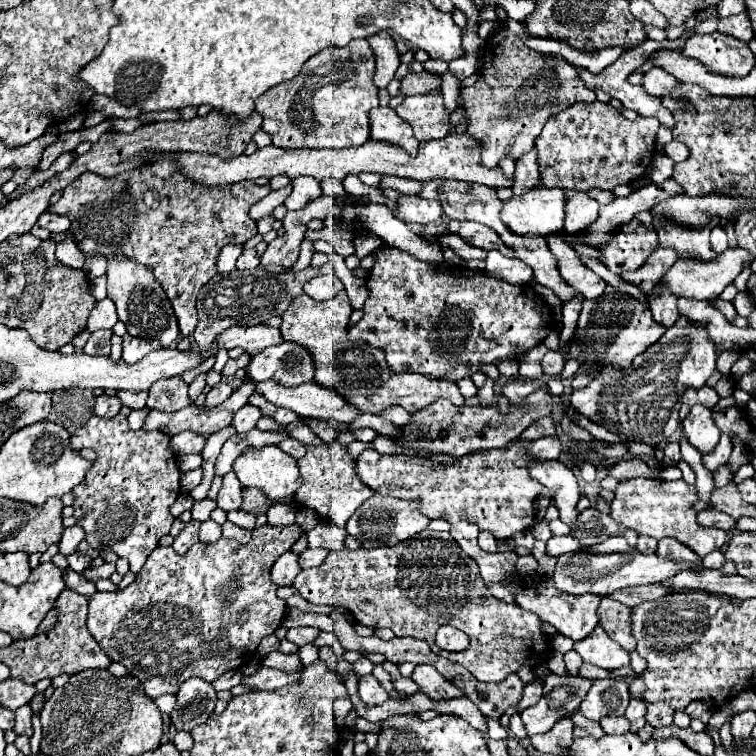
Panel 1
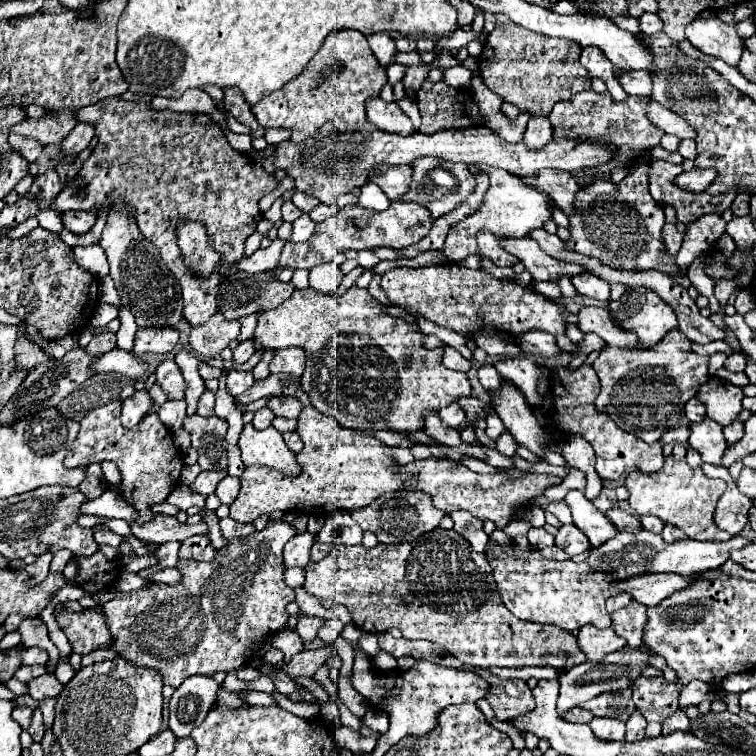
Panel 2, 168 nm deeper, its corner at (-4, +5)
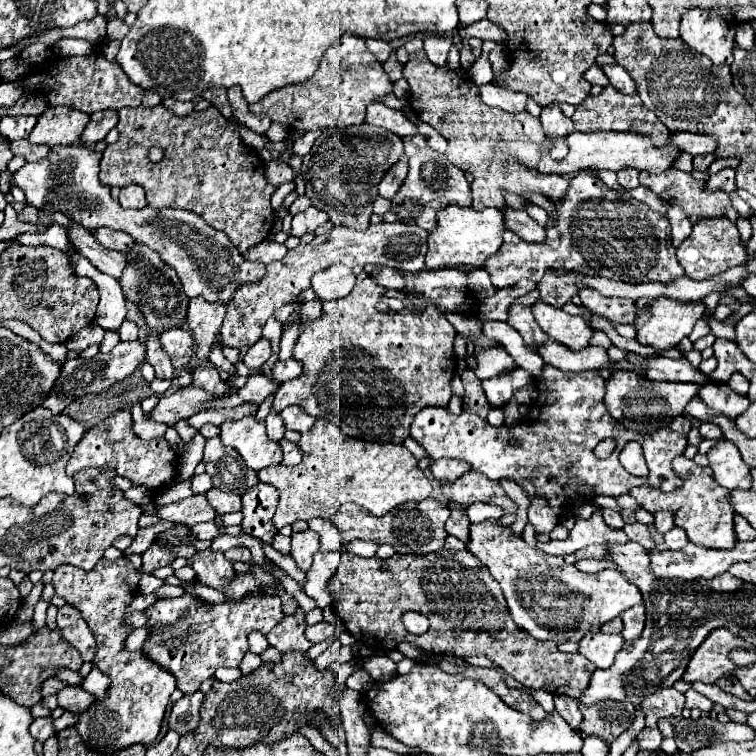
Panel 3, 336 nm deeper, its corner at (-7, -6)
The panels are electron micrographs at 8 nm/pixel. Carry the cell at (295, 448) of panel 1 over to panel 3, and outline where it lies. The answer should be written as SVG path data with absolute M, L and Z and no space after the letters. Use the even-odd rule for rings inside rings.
M282 439L280 441L280 447L282 447L282 451L284 451L284 465L296 465L296 463L300 463L300 459L302 459L302 449L296 445L296 443L290 443L290 441L286 441L286 439Z

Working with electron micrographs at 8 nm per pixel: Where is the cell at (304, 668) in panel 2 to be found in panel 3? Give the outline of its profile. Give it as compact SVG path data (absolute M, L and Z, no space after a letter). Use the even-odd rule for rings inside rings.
M332 641L330 645L328 645L328 649L322 653L322 655L318 655L316 657L316 661L314 661L314 665L316 665L316 669L320 671L324 671L324 669L328 669L334 661L336 661L336 657L338 657L338 651L340 651L340 641Z

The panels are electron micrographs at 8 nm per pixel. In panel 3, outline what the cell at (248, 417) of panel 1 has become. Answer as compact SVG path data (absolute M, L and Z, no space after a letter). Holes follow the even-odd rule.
M270 413L266 417L266 433L272 441L280 441L282 435L284 435L284 423L282 423L282 417L278 413Z

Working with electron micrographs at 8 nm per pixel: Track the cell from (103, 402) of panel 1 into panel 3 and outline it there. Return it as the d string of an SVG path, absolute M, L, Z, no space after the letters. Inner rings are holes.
M182 387L174 395L160 397L158 405L150 413L146 413L146 419L174 425L178 419L192 417L200 409L208 407L210 401L214 401L216 397L220 395L206 393L204 389L198 389L198 387Z

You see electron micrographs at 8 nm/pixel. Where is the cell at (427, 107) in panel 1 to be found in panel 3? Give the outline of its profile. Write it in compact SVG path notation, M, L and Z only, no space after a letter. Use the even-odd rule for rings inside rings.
M426 53L410 55L410 61L404 65L404 79L410 83L410 103L418 117L430 123L438 133L442 133L450 143L450 157L456 167L466 173L472 173L472 207L506 207L504 193L528 195L540 193L554 203L560 203L568 193L568 181L560 175L542 175L534 169L526 169L524 165L502 157L490 159L492 145L500 139L528 139L528 141L542 141L544 129L538 117L524 113L512 115L498 107L488 107L478 97L478 87L472 83L470 77L458 77L454 73L442 71L434 67Z

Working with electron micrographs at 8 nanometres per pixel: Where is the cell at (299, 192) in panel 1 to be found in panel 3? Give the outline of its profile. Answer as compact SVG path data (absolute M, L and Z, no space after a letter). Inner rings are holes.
M308 207L306 211L294 215L292 219L292 235L302 237L304 233L312 233L316 227L328 221L328 215L324 211L318 211L316 207Z

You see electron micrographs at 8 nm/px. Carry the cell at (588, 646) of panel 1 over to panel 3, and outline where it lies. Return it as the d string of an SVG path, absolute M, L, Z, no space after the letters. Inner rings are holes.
M592 633L580 641L580 653L590 659L598 669L608 669L616 655L622 651L624 639L622 635L606 635L606 633Z

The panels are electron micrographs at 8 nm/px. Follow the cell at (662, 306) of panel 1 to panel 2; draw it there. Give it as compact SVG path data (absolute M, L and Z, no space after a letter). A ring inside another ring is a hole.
M707 214L701 216L701 220L695 220L687 226L683 244L675 256L681 270L685 270L697 256L703 256L711 250L709 240L713 240L713 248L717 246L717 240L725 234L725 220L719 214Z

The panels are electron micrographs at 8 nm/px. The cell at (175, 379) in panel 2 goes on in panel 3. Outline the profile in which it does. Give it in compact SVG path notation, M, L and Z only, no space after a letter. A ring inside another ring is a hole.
M152 333L148 335L148 341L146 341L146 359L154 367L158 379L166 379L166 381L174 379L174 367L172 367L168 355L162 351L162 347L158 343L158 335L152 335Z

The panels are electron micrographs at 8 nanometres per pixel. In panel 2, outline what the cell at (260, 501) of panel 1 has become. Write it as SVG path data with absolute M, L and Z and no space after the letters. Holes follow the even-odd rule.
M307 406L297 418L297 432L303 440L303 450L297 454L297 464L301 466L299 476L287 476L279 470L267 468L267 466L249 466L245 468L241 476L241 492L237 500L231 504L231 518L237 522L253 522L261 514L271 514L275 510L291 512L291 510L301 510L305 514L319 514L319 516L329 516L335 510L345 510L351 512L355 508L369 506L373 500L383 496L385 492L395 492L405 488L405 480L397 474L397 460L389 454L389 448L377 440L371 432L363 430L349 430L343 428L333 416L321 414L317 408Z

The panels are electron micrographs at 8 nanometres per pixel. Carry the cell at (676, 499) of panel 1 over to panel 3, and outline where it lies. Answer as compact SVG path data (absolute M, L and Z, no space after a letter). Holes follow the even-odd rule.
M682 455L674 459L672 467L682 479L682 487L670 493L656 491L656 487L634 487L630 495L648 513L670 509L674 513L674 523L688 533L688 539L692 543L710 549L732 549L736 545L736 535L734 535L734 521L732 521L734 511L730 505L730 491L720 487L716 479L712 479L712 471L708 467L700 467Z

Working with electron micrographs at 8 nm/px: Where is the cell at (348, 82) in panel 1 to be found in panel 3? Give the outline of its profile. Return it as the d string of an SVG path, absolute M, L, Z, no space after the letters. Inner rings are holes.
M342 35L332 43L332 47L326 49L322 55L322 61L312 75L312 79L296 85L288 85L284 89L276 89L268 93L264 99L258 103L250 105L250 111L256 115L268 115L274 123L284 125L288 131L316 131L318 127L350 127L350 125L360 125L364 123L364 111L366 105L370 103L380 103L388 93L392 93L392 83L382 69L382 63L374 59L374 55L366 49L364 39L356 35Z

